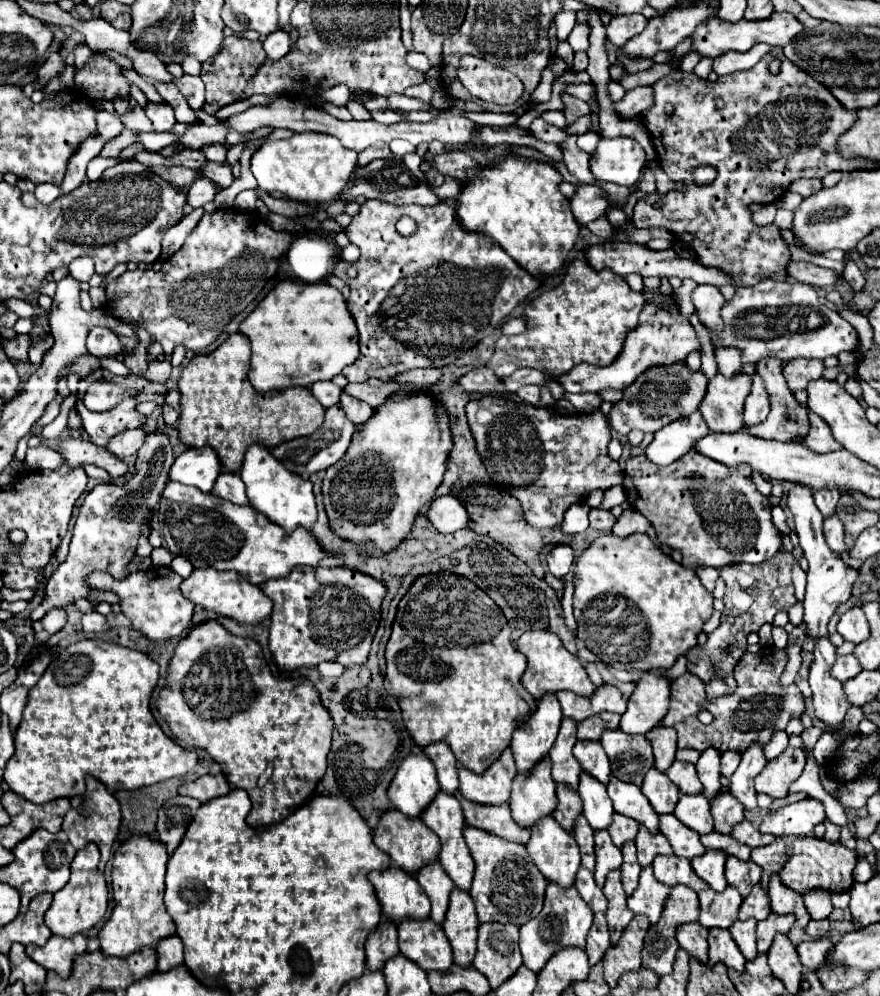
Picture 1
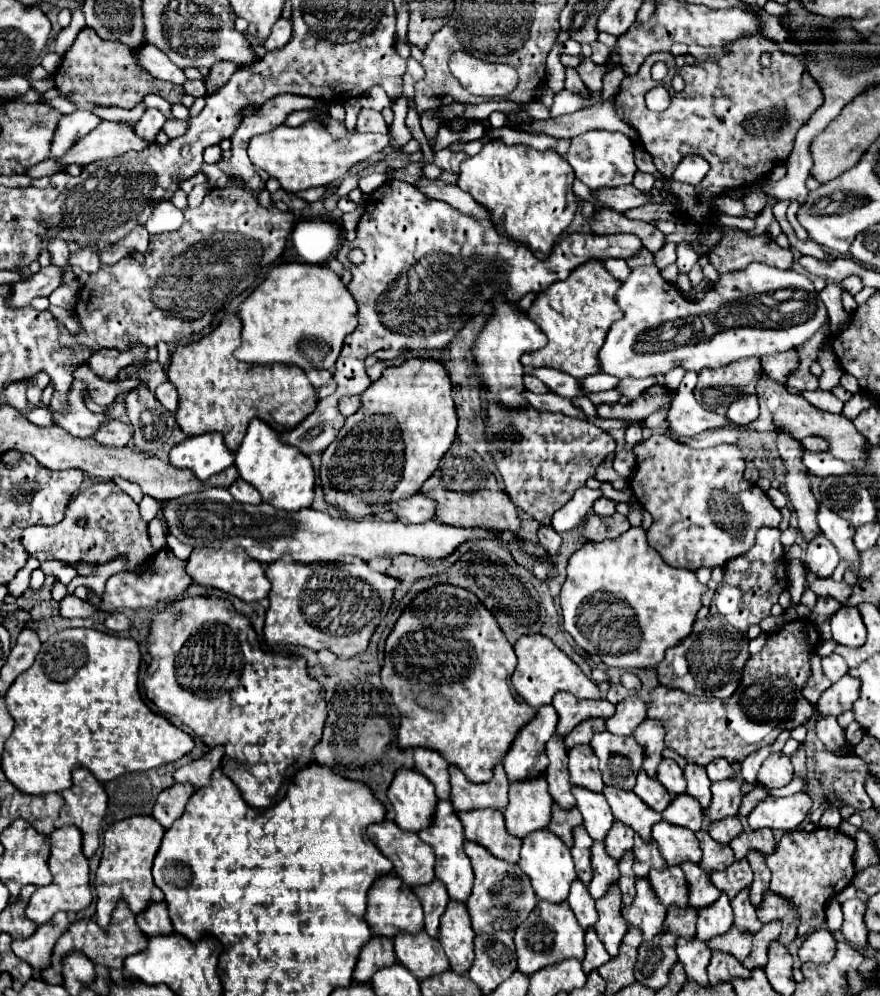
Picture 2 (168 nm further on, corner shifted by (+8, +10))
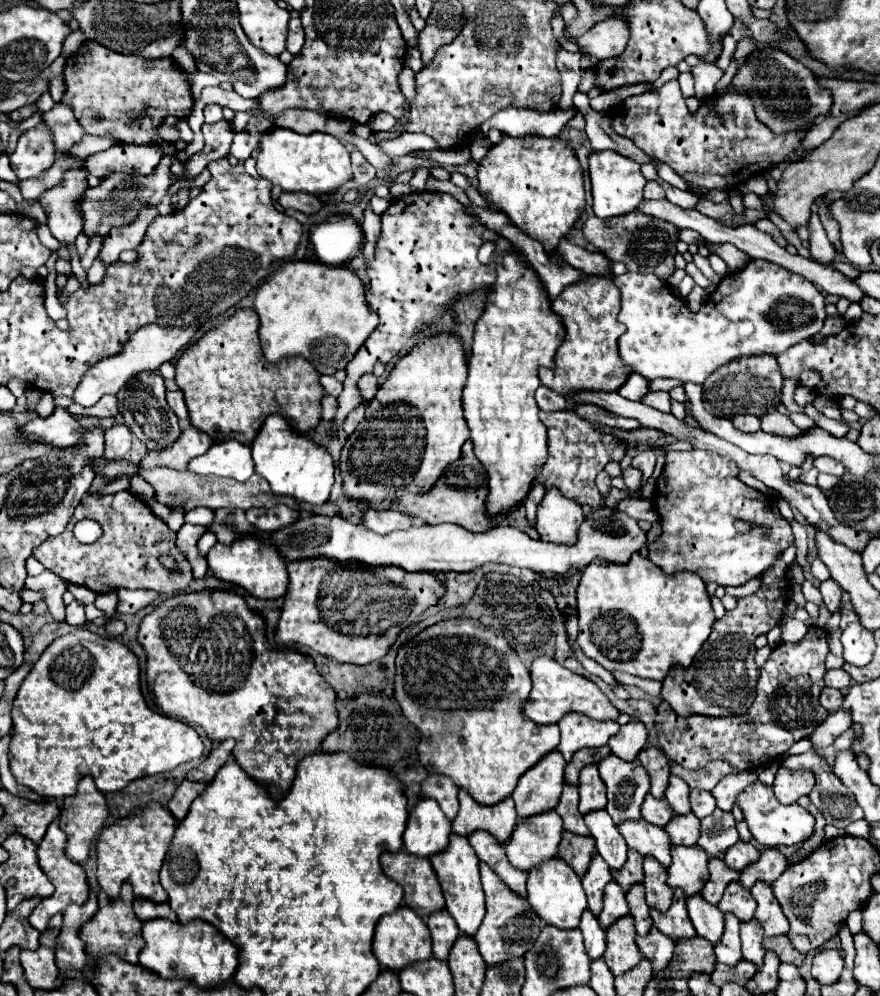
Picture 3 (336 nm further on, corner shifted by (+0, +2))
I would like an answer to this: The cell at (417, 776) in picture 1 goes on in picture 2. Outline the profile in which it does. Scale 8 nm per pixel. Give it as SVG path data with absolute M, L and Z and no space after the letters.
M400 768L394 774L388 788L388 800L396 812L396 824L410 832L418 832L430 824L438 802L434 786L414 768Z

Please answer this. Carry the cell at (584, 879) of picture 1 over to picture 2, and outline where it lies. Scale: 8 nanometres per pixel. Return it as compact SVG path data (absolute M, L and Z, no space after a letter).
M574 880L570 886L568 894L570 908L574 910L578 922L582 928L590 928L596 922L596 908L594 908L594 898L588 894L588 888L582 884L582 880Z

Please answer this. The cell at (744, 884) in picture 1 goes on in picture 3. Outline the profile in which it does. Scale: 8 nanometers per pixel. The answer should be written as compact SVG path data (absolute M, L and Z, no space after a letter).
M732 882L732 884L726 888L726 892L724 892L718 908L720 908L724 914L726 914L726 912L736 914L736 918L738 918L740 922L750 922L750 920L754 918L756 902L754 902L750 890L742 888L740 882Z

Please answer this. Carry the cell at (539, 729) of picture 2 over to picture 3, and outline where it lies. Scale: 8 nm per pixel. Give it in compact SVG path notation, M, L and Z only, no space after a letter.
M552 750L542 762L522 774L512 792L520 820L556 808L564 786L564 766L566 762L562 754Z

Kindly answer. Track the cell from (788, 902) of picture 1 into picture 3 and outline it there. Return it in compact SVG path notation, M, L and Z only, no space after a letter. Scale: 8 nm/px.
M776 936L776 938L764 938L764 950L772 950L778 954L778 958L782 962L788 962L788 964L794 964L794 966L802 966L804 962L804 954L792 950L792 944L788 942L786 936Z

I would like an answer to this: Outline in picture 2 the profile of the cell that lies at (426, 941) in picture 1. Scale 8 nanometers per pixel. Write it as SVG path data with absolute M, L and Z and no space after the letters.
M420 930L420 934L396 934L394 950L400 964L408 966L418 980L430 978L450 968L438 938L428 936L424 930Z

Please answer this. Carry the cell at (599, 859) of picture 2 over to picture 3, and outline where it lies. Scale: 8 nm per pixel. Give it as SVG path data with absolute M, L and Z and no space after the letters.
M612 880L606 886L606 892L604 892L604 910L598 916L602 930L606 930L608 926L612 926L612 922L616 922L616 918L620 918L624 914L628 914L626 896L624 896L622 888L616 886L616 882Z

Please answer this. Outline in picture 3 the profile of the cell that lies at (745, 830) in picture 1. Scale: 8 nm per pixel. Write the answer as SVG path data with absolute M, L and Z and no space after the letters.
M770 848L766 852L760 854L760 862L754 862L752 866L748 866L742 874L740 874L740 884L744 888L752 888L756 882L768 882L772 884L784 870L788 868L788 860L786 856L776 850L776 848Z

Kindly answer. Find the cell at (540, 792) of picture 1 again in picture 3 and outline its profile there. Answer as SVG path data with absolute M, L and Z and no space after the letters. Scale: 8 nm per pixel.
M556 810L522 820L506 846L510 864L522 872L530 872L542 862L552 860L558 854L562 832L562 818Z

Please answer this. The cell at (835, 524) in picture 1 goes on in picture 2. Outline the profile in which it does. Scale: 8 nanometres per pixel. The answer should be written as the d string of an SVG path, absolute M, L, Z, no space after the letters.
M820 532L816 534L816 538L812 538L812 542L808 542L804 562L806 568L818 578L830 578L840 562L840 556L836 554L836 546L832 546L832 542L828 542L828 538L824 538L824 534Z

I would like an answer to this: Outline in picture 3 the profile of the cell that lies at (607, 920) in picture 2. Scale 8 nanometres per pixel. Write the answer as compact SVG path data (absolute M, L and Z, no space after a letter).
M624 916L608 928L604 960L614 976L620 976L640 964L642 954L636 946L636 930L632 916Z

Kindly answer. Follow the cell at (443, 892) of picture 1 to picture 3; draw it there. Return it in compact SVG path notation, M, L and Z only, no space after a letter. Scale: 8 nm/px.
M440 910L440 912L434 912L428 920L426 920L426 926L430 930L430 936L432 936L432 944L434 944L434 956L438 960L446 960L448 954L450 954L450 948L452 944L458 940L460 936L460 930L454 922L454 918L450 918L450 914L446 910Z

